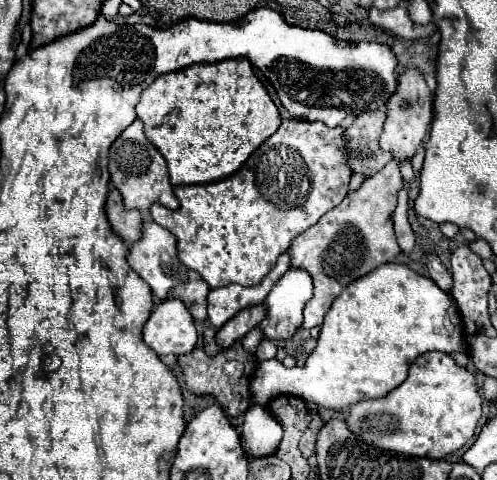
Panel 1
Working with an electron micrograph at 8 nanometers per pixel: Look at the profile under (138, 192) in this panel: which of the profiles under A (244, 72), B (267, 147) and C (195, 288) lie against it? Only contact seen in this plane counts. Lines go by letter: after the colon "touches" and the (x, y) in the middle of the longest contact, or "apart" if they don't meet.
A: touches (156, 149)
B: touches (164, 205)
C: apart

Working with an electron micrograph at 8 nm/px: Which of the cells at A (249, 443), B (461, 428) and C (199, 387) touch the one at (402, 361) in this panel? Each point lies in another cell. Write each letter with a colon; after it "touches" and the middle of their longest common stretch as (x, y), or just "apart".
A: touches (258, 403)
B: touches (404, 378)
C: touches (249, 383)

